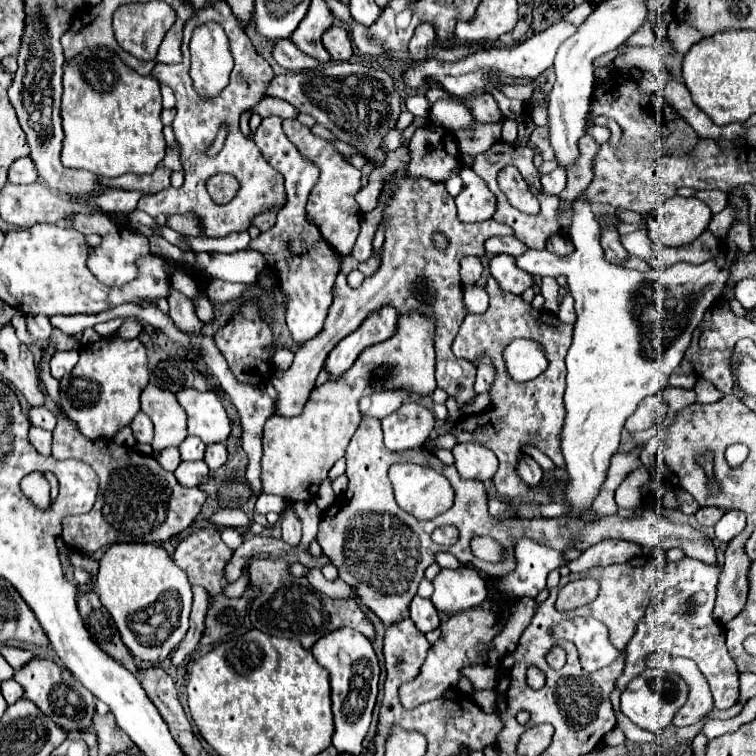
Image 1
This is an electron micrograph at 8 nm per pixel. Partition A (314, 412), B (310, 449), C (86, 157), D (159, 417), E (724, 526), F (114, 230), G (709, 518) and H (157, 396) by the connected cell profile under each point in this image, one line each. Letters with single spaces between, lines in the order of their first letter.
A B
C
D H
E
F
G

